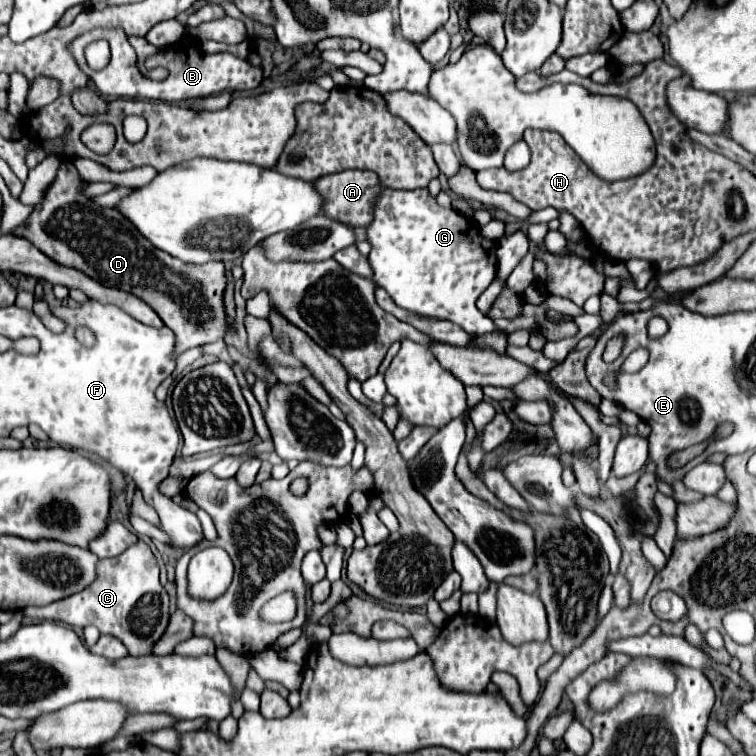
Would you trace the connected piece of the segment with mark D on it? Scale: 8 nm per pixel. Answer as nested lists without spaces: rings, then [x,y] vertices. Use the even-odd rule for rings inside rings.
[[[63,161],[57,171],[55,181],[47,187],[43,199],[35,205],[33,213],[19,227],[13,229],[13,235],[29,239],[35,247],[39,247],[39,251],[49,255],[59,265],[75,267],[105,287],[117,287],[117,289],[129,291],[129,293],[137,295],[139,299],[143,299],[161,317],[161,321],[175,333],[177,353],[223,339],[229,333],[229,329],[225,325],[225,309],[223,309],[223,289],[225,289],[223,263],[209,261],[203,265],[193,265],[193,263],[175,259],[169,253],[153,247],[137,231],[137,227],[133,227],[133,223],[129,223],[129,219],[125,219],[125,215],[121,215],[119,209],[101,207],[89,195],[85,195],[83,193],[85,185],[87,185],[87,181],[81,179],[75,165]]]

